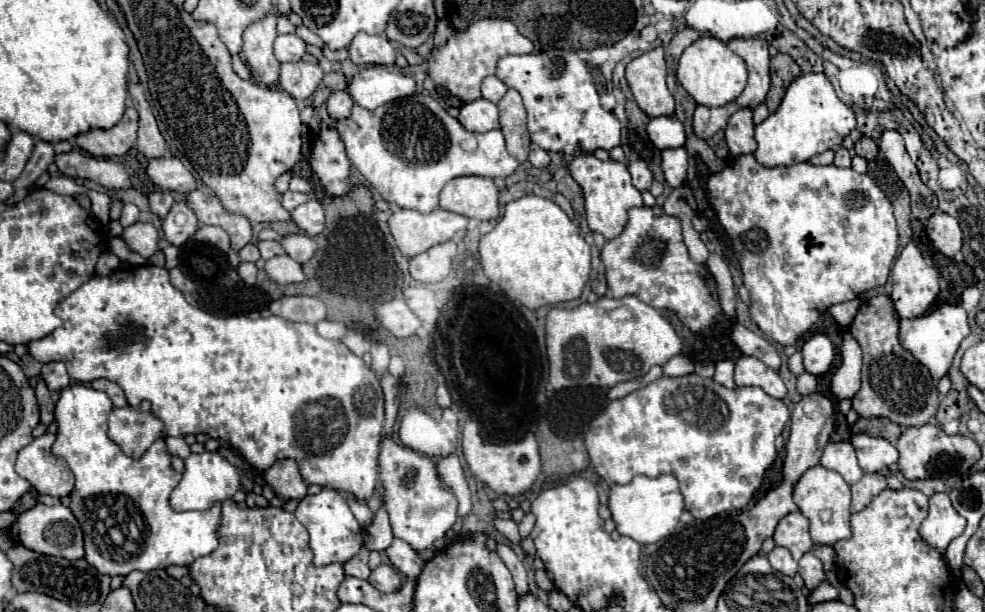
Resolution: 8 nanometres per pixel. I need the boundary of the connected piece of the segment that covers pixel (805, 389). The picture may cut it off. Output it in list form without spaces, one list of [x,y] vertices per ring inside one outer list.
[[[802,373],[798,377],[798,393],[800,395],[810,395],[816,391],[816,385],[818,385],[818,377],[816,375],[810,375],[810,373]]]

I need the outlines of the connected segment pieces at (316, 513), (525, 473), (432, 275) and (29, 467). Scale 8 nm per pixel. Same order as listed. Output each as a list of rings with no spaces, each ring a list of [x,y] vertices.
[[[322,489],[318,495],[306,495],[294,511],[296,519],[310,533],[310,549],[314,551],[314,565],[324,567],[330,563],[346,563],[350,561],[364,543],[362,527],[358,529],[358,521],[348,509],[344,497],[334,489]]]
[[[468,421],[462,427],[462,449],[464,449],[464,457],[466,463],[470,467],[470,471],[482,481],[486,483],[492,491],[496,491],[498,495],[520,495],[526,489],[530,489],[530,485],[536,481],[538,473],[540,473],[540,455],[538,455],[538,443],[534,439],[534,435],[524,435],[520,441],[514,443],[504,443],[504,445],[496,445],[496,443],[488,443],[480,437],[480,429],[478,423]]]
[[[446,241],[410,259],[410,275],[420,283],[438,283],[452,271],[456,243]]]
[[[46,433],[42,437],[36,437],[30,445],[26,445],[18,453],[16,473],[28,479],[38,493],[64,497],[70,495],[70,491],[74,489],[74,475],[66,467],[64,459],[52,453],[54,441],[56,435]]]

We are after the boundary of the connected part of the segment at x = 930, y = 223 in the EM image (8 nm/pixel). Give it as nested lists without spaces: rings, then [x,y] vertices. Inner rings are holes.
[[[936,211],[926,221],[926,233],[932,239],[934,247],[946,257],[954,257],[962,247],[962,231],[954,217],[944,211]]]

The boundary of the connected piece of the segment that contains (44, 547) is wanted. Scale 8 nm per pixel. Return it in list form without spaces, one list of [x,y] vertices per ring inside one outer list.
[[[34,505],[32,509],[18,515],[14,525],[10,527],[12,537],[22,543],[24,547],[30,547],[32,551],[38,551],[42,555],[56,555],[66,559],[82,559],[84,557],[84,535],[78,527],[78,519],[70,511],[70,507],[64,505]]]

